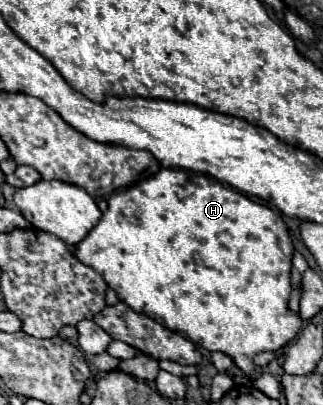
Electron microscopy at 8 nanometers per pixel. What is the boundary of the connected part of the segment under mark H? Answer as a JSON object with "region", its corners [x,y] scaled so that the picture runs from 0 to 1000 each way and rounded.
{"region":[[[502,415],[483,435],[458,440],[452,449],[433,449],[427,459],[372,469],[359,479],[341,484],[334,494],[334,519],[322,523],[316,543],[285,563],[285,573],[248,598],[235,602],[229,632],[291,662],[303,677],[316,677],[322,696],[359,721],[365,741],[390,746],[409,765],[452,775],[464,785],[477,785],[483,795],[502,795],[514,810],[539,815],[539,820],[570,820],[594,844],[619,849],[625,859],[663,869],[693,869],[700,879],[718,884],[718,894],[762,923],[774,928],[793,909],[780,884],[805,869],[854,869],[873,854],[885,854],[898,840],[916,835],[916,825],[935,810],[935,785],[923,780],[923,770],[904,770],[892,760],[892,736],[898,736],[898,662],[904,662],[904,593],[892,578],[892,563],[873,543],[873,533],[861,523],[848,523],[842,514],[799,504],[786,494],[774,494],[768,484],[755,484],[737,469],[718,469],[712,459],[681,454],[675,444],[638,435],[638,430],[607,430],[607,425],[582,425],[582,420],[526,420],[526,415]]]}

